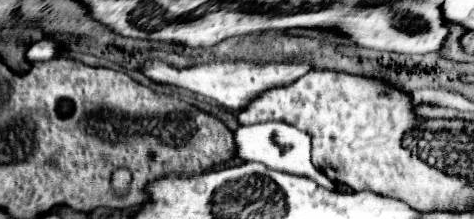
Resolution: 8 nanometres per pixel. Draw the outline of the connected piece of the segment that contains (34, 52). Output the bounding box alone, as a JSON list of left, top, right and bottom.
[26,37,60,61]

